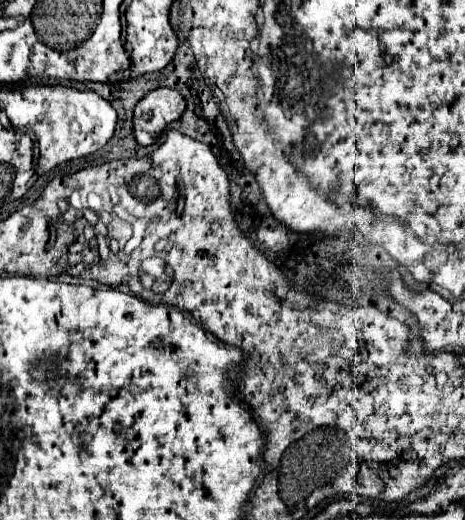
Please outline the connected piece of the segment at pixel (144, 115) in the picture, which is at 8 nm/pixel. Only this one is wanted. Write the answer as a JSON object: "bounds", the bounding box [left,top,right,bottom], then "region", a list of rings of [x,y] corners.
{"bounds":[134,87,186,145],"region":[[[170,87],[150,91],[134,109],[134,139],[140,145],[152,145],[164,127],[182,117],[186,109],[184,97]]]}

